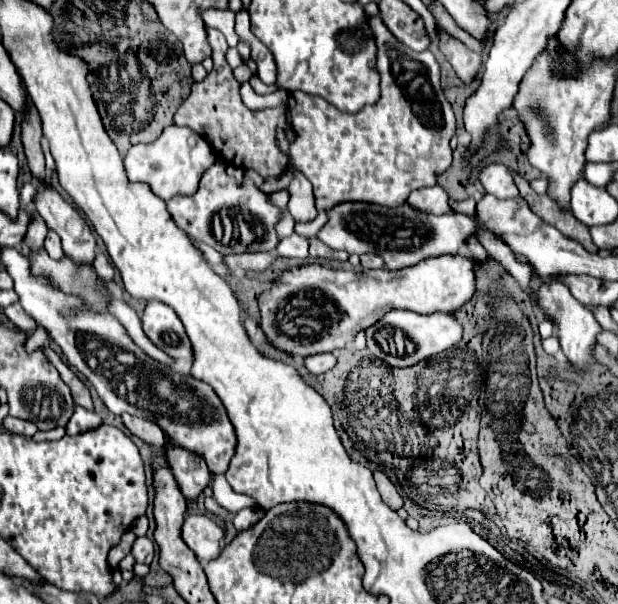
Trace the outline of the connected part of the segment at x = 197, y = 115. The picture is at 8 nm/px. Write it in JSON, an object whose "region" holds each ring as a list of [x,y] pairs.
{"region":[[[208,28],[208,42],[212,46],[212,72],[192,86],[190,96],[174,114],[176,126],[186,126],[200,134],[214,150],[214,154],[230,166],[242,170],[254,170],[262,178],[278,178],[286,172],[288,158],[278,150],[274,142],[276,128],[290,128],[290,114],[286,106],[266,108],[252,112],[240,98],[240,82],[234,78],[230,64],[226,62],[226,38],[220,30]]]}

